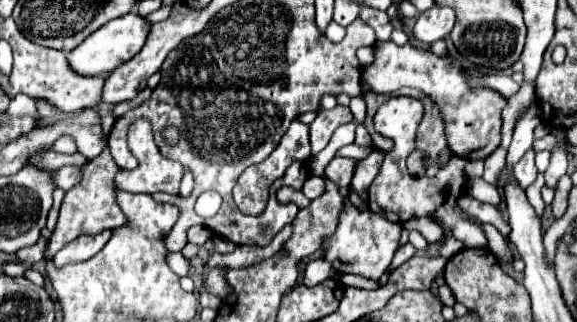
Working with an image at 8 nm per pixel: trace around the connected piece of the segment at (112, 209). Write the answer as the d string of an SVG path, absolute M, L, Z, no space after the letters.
M109 145L103 149L101 155L97 155L95 159L89 159L85 165L81 165L79 171L81 171L81 181L65 193L65 199L61 203L59 221L57 221L57 225L49 237L49 243L45 247L45 253L43 253L45 261L49 261L59 249L63 249L69 241L77 239L79 235L97 235L105 229L117 229L117 227L125 225L125 221L127 221L123 215L123 209L117 203L115 175L119 171L119 167L111 157Z

